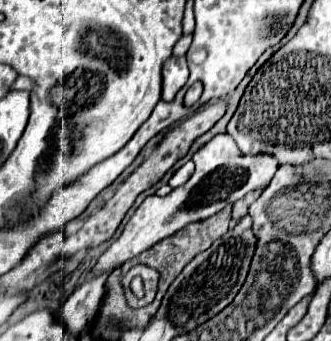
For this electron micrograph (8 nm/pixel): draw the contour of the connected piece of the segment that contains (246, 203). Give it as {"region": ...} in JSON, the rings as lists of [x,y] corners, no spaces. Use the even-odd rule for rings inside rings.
{"region":[[[258,189],[258,191],[252,191],[252,193],[248,193],[248,195],[244,195],[242,199],[238,199],[236,203],[234,203],[234,209],[232,209],[232,219],[234,221],[240,221],[246,213],[248,213],[248,207],[250,207],[250,203],[252,201],[256,201],[258,197],[260,197],[260,193],[262,193],[262,189]]]}

